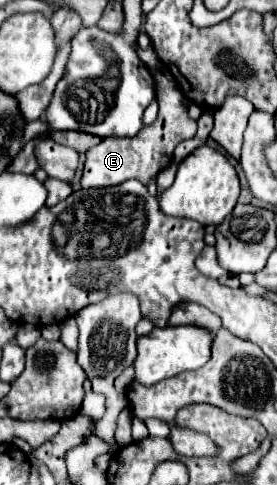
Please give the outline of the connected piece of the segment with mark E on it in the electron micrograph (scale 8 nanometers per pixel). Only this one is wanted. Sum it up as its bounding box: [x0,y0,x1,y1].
[81,70,197,188]

